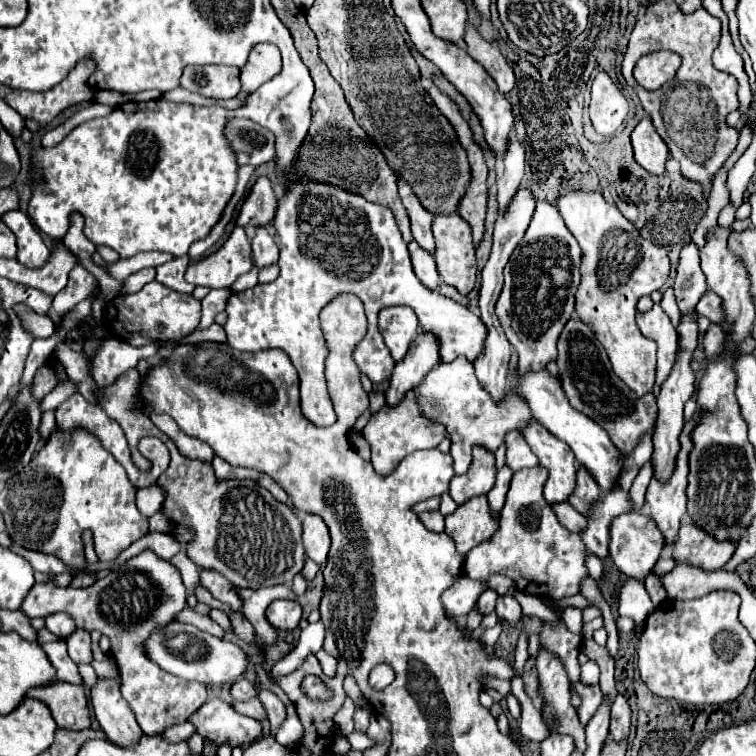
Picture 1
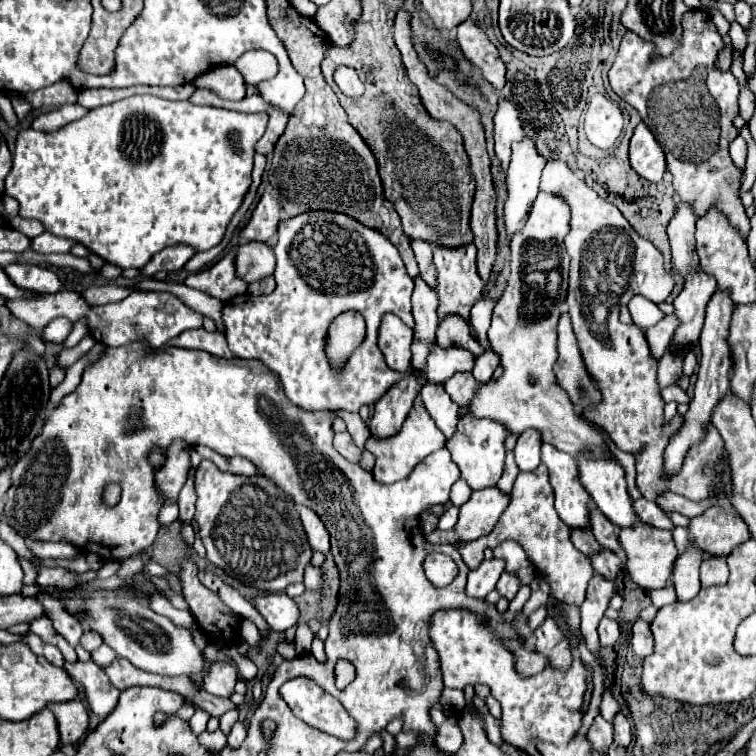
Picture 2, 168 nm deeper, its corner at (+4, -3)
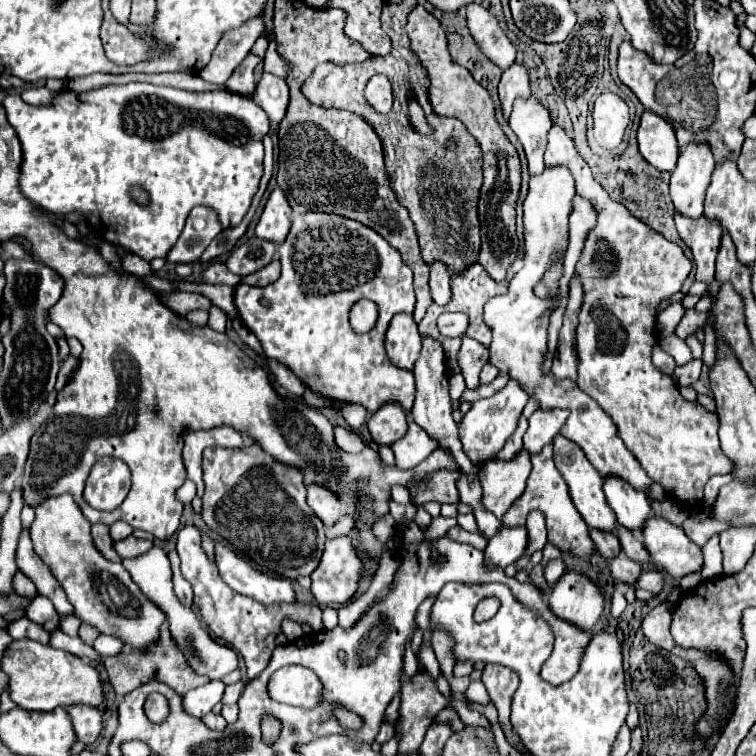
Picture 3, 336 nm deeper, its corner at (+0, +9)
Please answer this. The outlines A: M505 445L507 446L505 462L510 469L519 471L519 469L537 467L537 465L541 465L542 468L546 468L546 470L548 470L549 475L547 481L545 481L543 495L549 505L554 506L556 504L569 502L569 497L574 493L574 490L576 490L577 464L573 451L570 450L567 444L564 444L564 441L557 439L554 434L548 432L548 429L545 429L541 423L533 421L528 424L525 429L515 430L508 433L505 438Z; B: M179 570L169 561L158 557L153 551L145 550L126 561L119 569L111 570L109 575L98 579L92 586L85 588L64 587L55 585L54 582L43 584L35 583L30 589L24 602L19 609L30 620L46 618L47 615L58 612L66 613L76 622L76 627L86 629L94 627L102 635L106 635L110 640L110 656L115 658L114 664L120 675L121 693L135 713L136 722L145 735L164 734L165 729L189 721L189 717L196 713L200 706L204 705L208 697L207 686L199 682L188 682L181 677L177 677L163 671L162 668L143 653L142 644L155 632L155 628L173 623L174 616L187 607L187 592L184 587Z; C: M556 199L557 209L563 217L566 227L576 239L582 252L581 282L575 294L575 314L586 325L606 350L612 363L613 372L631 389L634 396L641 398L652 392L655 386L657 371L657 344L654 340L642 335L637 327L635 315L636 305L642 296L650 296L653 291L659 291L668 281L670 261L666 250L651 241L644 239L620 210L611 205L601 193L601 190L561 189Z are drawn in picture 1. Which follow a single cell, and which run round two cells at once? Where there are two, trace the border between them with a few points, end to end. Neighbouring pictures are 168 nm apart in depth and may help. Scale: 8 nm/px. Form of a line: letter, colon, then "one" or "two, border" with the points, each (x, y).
A: two, border (521, 430), (523, 438), (539, 464)
B: one
C: one

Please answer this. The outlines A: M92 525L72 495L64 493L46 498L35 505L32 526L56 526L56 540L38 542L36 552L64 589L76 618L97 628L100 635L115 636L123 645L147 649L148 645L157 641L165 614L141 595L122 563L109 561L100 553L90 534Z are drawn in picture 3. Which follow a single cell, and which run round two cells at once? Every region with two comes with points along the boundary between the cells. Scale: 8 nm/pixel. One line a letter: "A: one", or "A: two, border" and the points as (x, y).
A: one

